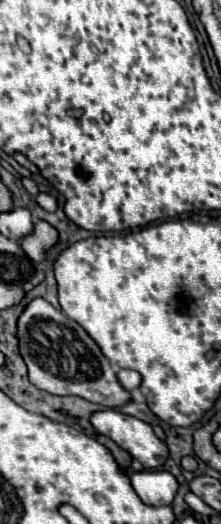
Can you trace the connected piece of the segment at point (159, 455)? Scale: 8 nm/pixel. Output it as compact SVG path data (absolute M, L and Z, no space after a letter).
M104 410L96 412L90 422L96 432L112 438L120 448L130 452L132 458L136 458L148 470L162 466L168 458L166 444L156 438L146 422L134 416L126 416L116 410Z

